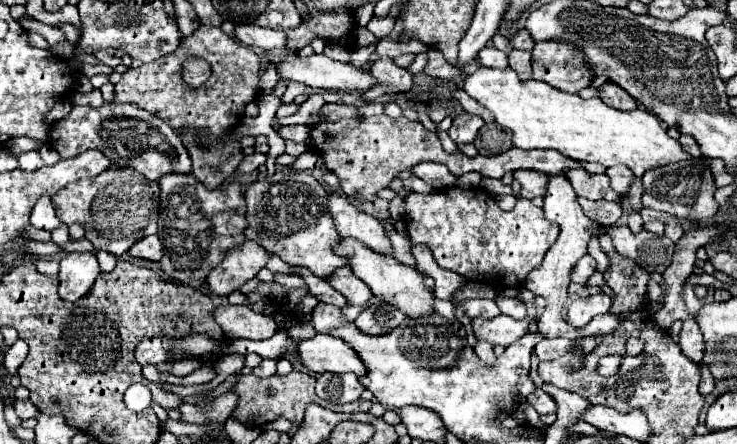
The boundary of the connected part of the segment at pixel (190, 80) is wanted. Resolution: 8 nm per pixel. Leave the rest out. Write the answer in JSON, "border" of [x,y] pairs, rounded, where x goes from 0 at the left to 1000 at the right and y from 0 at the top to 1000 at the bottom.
{"border":[[[255,133],[250,142],[250,182],[258,196],[271,196],[285,173],[285,146],[277,133]]]}

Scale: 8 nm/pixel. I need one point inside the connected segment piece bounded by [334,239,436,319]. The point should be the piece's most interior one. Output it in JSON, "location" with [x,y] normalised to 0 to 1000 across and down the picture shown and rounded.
{"location":[539,640]}

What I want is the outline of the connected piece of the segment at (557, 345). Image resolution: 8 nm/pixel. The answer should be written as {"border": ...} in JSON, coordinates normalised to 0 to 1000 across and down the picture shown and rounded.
{"border":[[[735,764],[727,777],[725,795],[733,813],[749,813],[749,809],[757,809],[757,804],[773,795],[773,786],[779,777],[782,777],[782,768],[776,768],[776,764],[773,768],[768,768],[768,764]]]}

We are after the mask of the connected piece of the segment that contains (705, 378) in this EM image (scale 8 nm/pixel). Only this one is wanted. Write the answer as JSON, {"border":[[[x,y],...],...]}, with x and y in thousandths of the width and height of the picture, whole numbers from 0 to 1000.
{"border":[[[953,813],[948,818],[950,831],[951,831],[951,858],[948,865],[948,881],[954,892],[962,890],[969,869],[970,869],[970,856],[966,849],[962,831],[953,818]]]}

